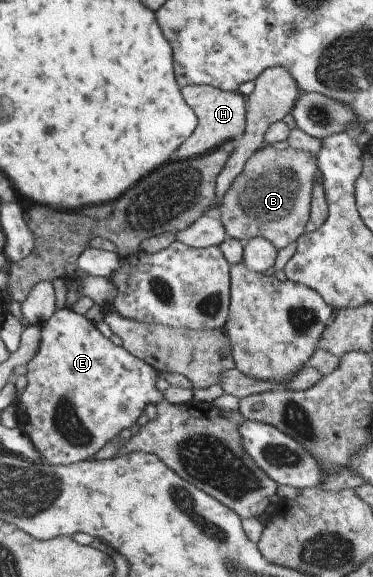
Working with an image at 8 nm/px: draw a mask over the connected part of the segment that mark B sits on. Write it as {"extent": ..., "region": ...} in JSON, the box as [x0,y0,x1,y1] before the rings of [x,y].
{"extent":[216,144,319,249],"region":[[[264,144],[249,158],[243,173],[224,195],[216,214],[226,227],[229,237],[246,244],[255,236],[263,236],[263,239],[270,240],[276,248],[283,249],[285,245],[293,243],[306,232],[306,223],[310,221],[310,199],[313,197],[314,181],[317,177],[319,177],[318,159],[309,152],[289,147],[278,150]]]}

